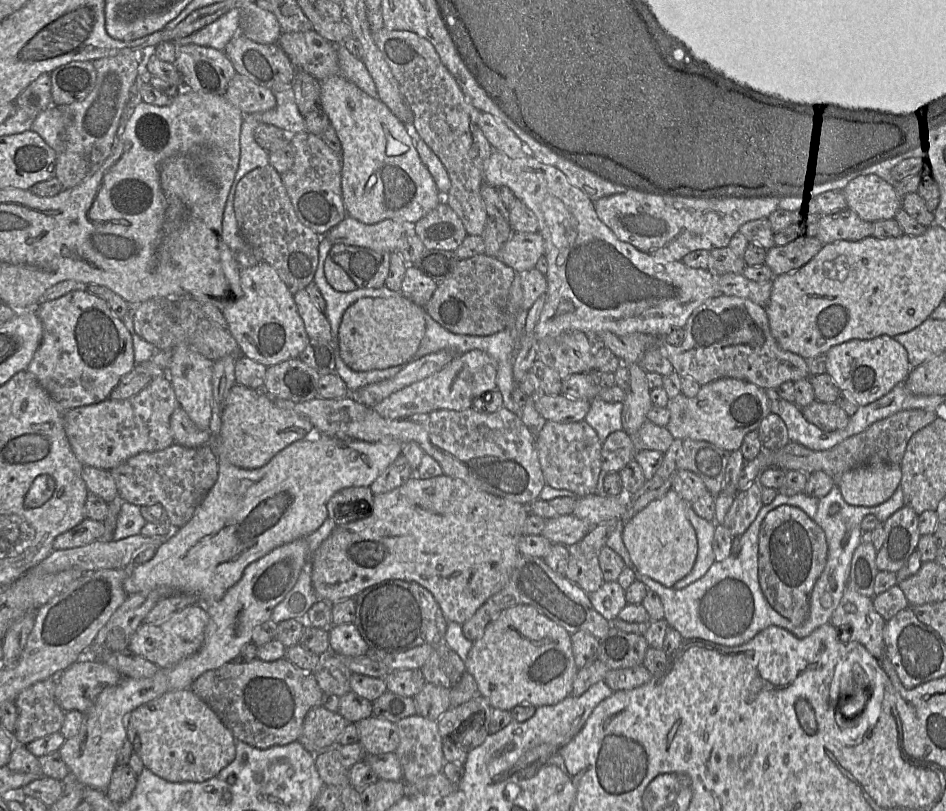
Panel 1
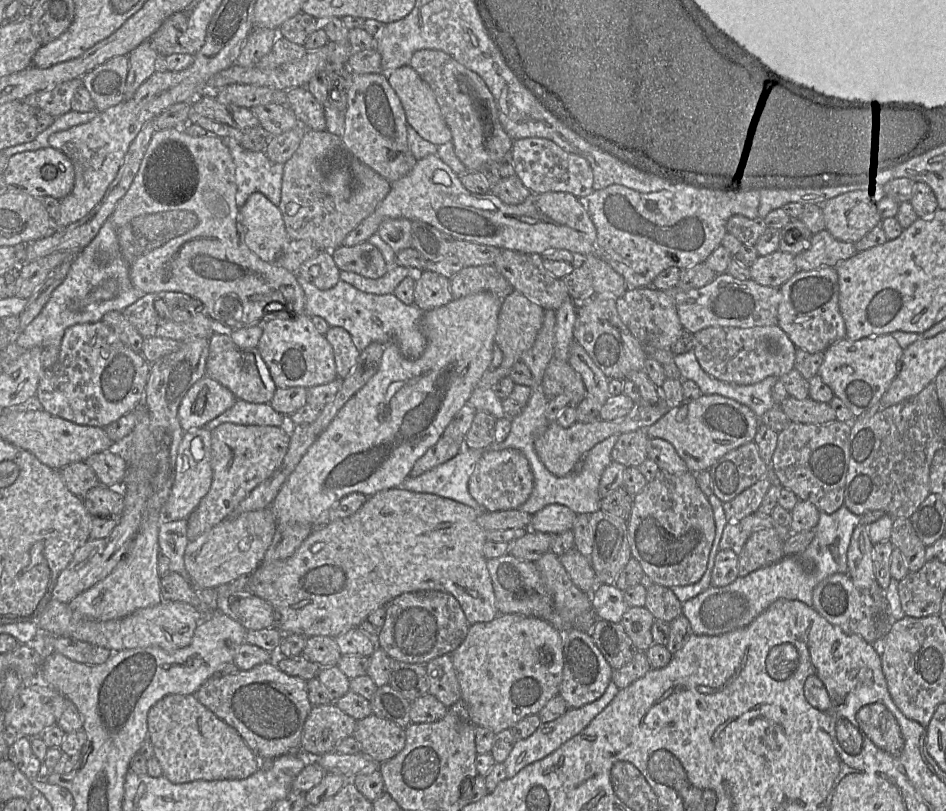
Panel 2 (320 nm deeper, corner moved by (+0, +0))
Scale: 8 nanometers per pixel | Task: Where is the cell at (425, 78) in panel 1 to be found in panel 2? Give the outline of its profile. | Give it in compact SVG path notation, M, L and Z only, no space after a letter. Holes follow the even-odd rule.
M440 50L416 51L409 66L434 92L441 114L451 131L455 154L466 170L476 172L486 163L499 163L511 150L513 140L499 121L495 100L483 79Z

